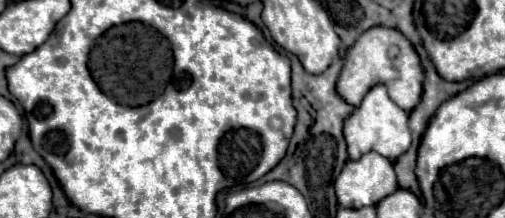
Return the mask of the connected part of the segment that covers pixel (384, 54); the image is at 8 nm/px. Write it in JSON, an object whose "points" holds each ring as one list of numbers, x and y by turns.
{"points":[[372,26,366,30,352,48,348,48,344,56,344,68,338,78,338,94,352,106,358,106,364,98,364,94,376,86,376,84,386,84,388,86,388,96,406,112,410,112,422,94,422,80,424,80,424,70,420,66,420,58,408,38,394,28,386,26]]}

